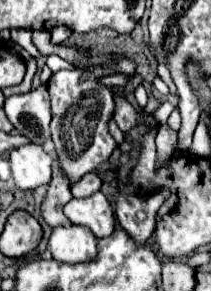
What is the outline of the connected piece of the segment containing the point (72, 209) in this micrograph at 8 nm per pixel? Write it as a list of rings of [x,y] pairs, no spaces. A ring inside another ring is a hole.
[[[94,193],[86,199],[70,199],[64,207],[64,215],[74,225],[88,227],[98,239],[108,237],[114,231],[114,211],[104,193]]]

